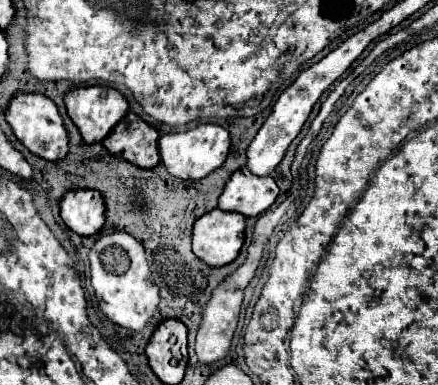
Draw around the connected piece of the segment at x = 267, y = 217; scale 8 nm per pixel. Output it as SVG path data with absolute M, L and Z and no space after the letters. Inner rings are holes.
M306 134L304 140L300 140L300 144L298 144L298 148L296 148L296 158L294 158L294 162L292 162L294 186L292 186L292 190L290 190L290 194L288 194L288 200L284 200L276 210L264 212L264 214L258 218L256 230L254 230L254 242L248 246L248 258L246 258L246 262L244 262L234 274L230 274L230 276L212 292L210 302L206 304L206 308L204 308L204 312L202 312L202 322L200 322L200 330L198 330L198 344L196 344L196 354L198 354L198 360L200 360L202 364L214 364L214 362L222 360L222 358L228 354L228 350L230 350L232 336L234 336L234 330L236 330L236 324L238 324L240 306L242 306L242 300L244 300L244 288L246 288L246 286L250 284L250 280L254 278L256 268L258 268L258 264L260 264L260 260L262 260L264 246L266 246L268 238L272 236L276 224L278 224L280 218L284 216L286 208L288 208L288 206L298 198L298 194L300 194L300 174L298 174L298 170L300 170L302 158L304 158L306 148L308 148L308 144L312 142L312 138L314 138L312 134Z

